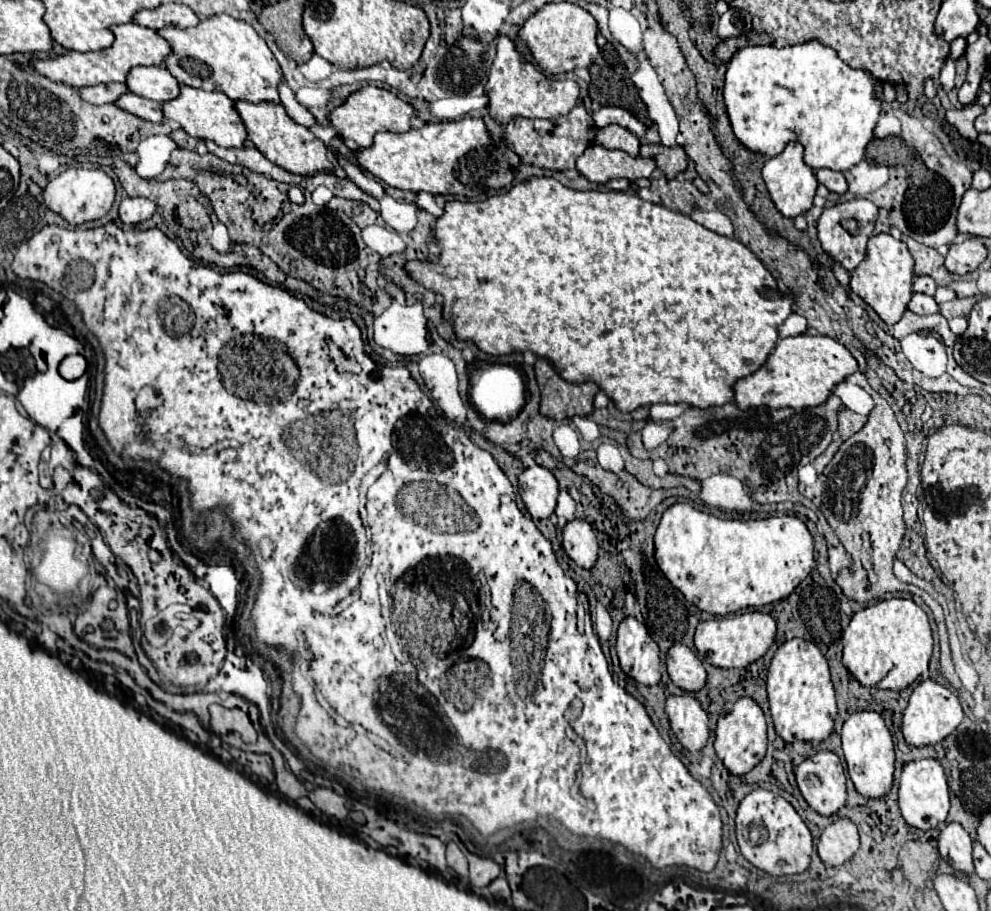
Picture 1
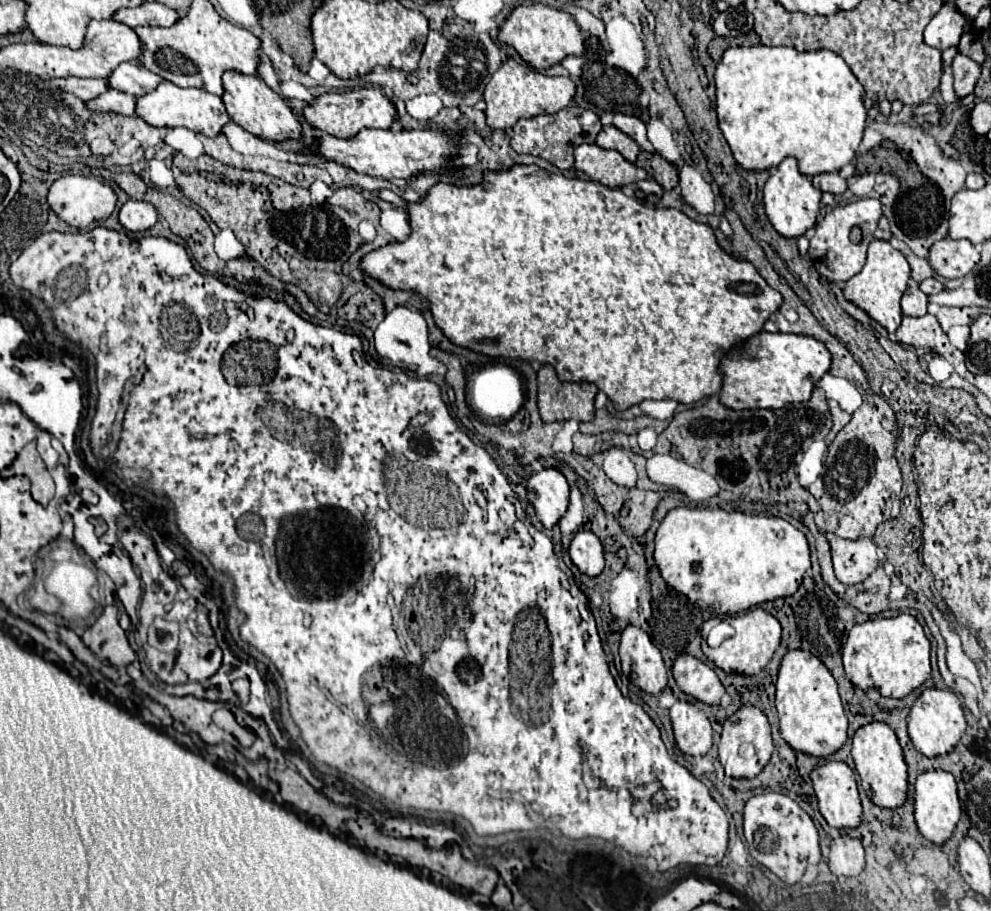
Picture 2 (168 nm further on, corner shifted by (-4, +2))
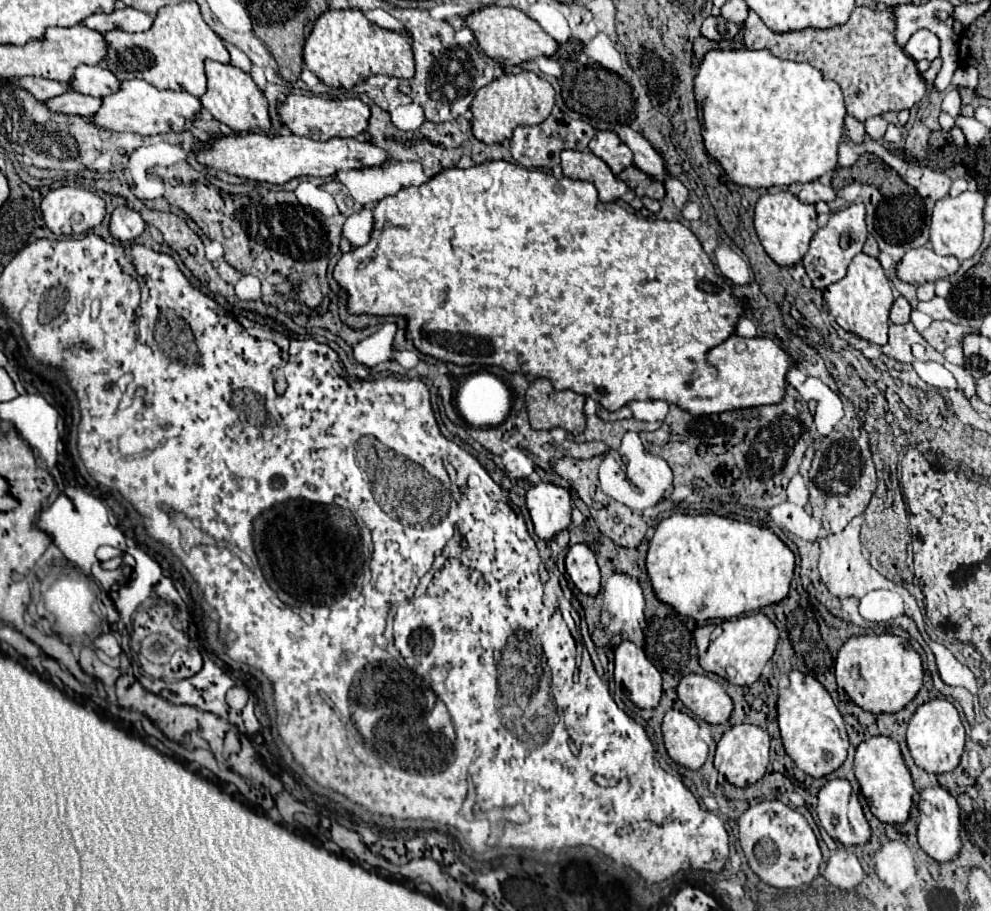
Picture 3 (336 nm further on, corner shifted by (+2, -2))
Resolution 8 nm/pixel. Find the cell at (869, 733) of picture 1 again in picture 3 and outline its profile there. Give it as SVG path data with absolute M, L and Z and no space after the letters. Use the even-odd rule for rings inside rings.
M875 735L865 739L855 751L853 763L855 777L861 785L861 793L865 795L871 813L883 823L905 823L913 803L913 781L911 773L903 763L903 755L899 751L899 743L885 735Z

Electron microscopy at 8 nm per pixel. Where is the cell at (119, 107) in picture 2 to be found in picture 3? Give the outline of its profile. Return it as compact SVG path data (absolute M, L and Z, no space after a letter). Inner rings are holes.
M69 91L67 95L59 95L59 99L49 99L45 103L55 113L93 117L99 111L99 107L101 107L103 101L97 99L97 97L91 97L91 95L83 95L83 93L77 93L77 91Z

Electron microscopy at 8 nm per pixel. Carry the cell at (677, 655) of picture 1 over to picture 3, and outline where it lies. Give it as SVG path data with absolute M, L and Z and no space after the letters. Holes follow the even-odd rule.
M689 673L681 677L677 695L687 709L707 723L725 723L733 709L731 697L725 693L725 689L707 675Z

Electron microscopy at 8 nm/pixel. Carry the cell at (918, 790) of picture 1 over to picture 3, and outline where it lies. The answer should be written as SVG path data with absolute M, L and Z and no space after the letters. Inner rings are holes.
M941 785L927 787L919 793L917 807L919 807L917 839L919 839L921 849L939 863L953 859L961 849L961 839L959 839L959 825L961 823L959 823L959 807L957 807L955 797L947 789L943 789Z

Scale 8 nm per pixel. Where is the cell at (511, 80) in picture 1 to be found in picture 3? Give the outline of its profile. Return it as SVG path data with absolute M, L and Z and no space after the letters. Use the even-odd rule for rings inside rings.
M521 71L517 75L501 75L493 83L481 87L473 99L473 135L483 143L503 143L507 141L515 127L519 125L539 125L543 119L551 115L555 107L555 89L553 85L535 75L533 71Z

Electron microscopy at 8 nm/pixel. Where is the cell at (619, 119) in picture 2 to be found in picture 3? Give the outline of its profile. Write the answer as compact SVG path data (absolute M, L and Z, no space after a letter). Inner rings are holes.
M623 125L617 131L619 139L633 151L633 165L645 171L647 175L663 181L663 171L665 171L665 159L661 153L653 149L653 145L639 133L633 131L629 125Z

